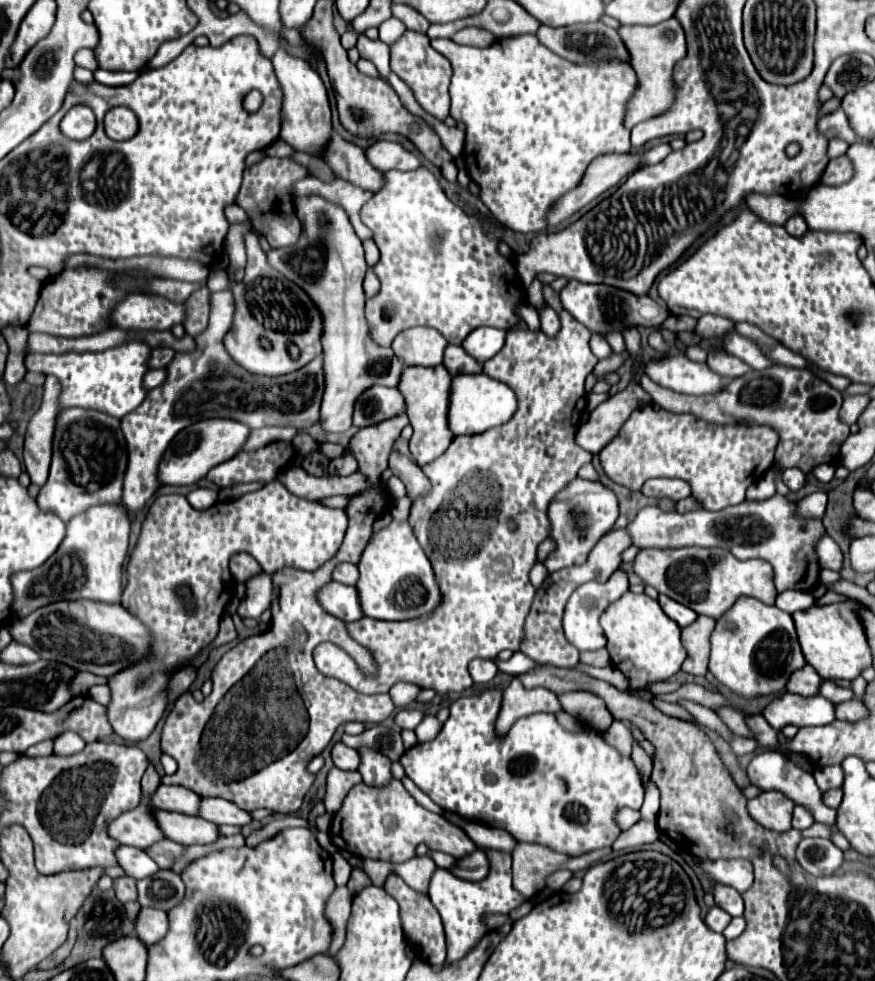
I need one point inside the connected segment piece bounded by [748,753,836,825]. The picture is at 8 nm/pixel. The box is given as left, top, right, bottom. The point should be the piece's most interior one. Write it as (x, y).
(771, 771)

